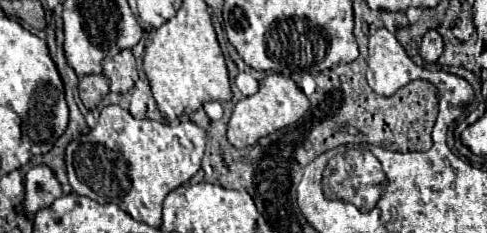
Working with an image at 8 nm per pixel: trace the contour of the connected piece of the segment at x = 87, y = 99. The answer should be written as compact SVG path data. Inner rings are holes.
M91 74L79 80L79 96L85 108L89 110L93 110L103 100L103 96L107 96L107 92L109 92L109 80L103 74Z

